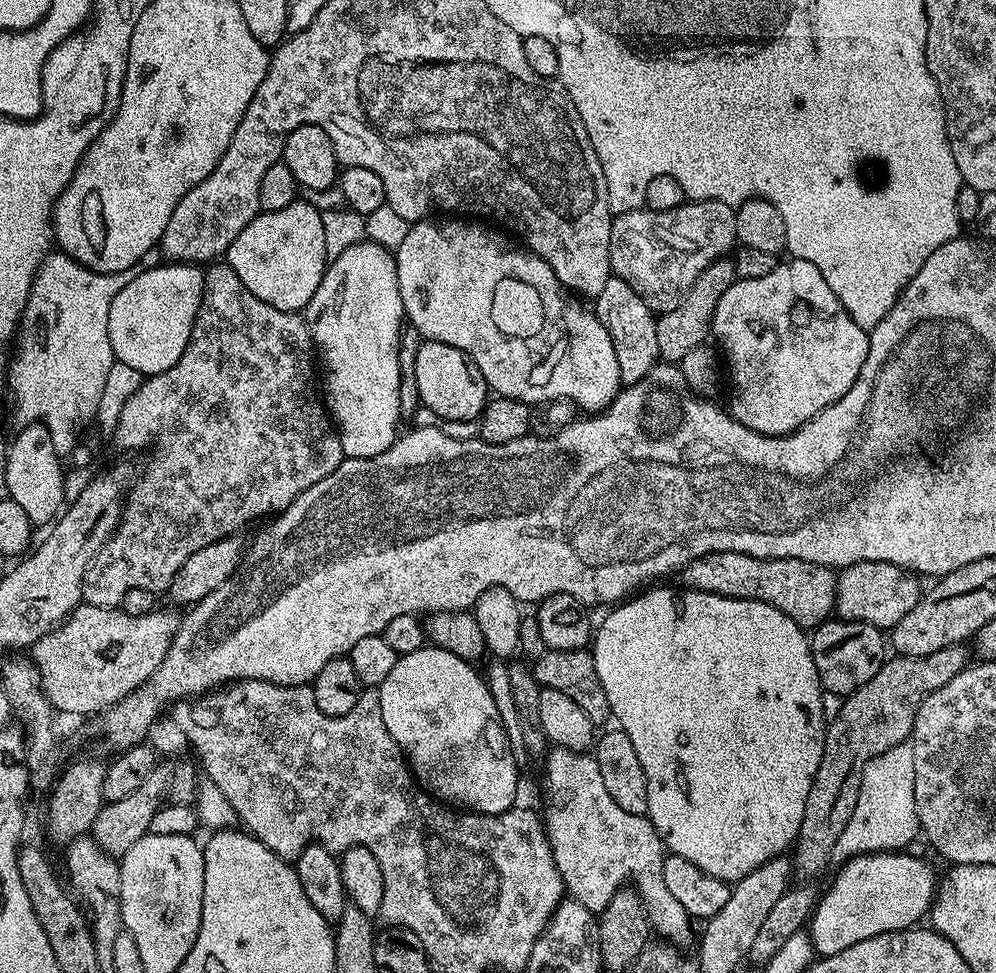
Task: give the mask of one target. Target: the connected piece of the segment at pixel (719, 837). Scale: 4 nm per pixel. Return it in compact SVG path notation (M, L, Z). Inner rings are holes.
M660 586L649 587L617 603L609 611L613 612L598 624L590 641L594 670L598 670L598 682L602 682L602 690L606 690L606 702L610 702L612 711L611 719L620 720L619 731L624 732L626 738L630 738L630 743L638 753L638 762L642 762L642 774L646 774L648 799L646 815L656 827L665 849L673 856L686 858L686 862L694 862L698 870L706 870L706 874L714 878L735 882L746 878L746 874L758 870L758 866L762 866L767 860L787 853L795 845L796 835L802 826L806 794L810 794L812 779L814 774L818 774L818 762L822 762L826 731L822 689L818 670L814 666L812 645L805 629L799 628L794 621L786 618L786 614L782 614L782 610L766 602L681 590L679 587L656 587Z

